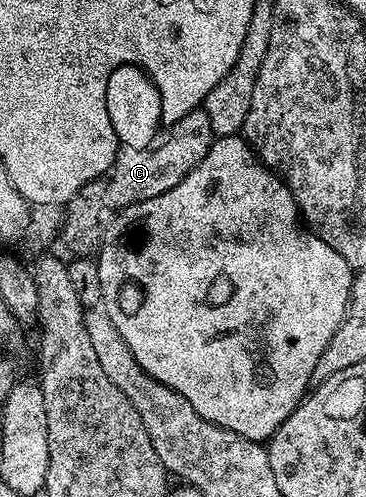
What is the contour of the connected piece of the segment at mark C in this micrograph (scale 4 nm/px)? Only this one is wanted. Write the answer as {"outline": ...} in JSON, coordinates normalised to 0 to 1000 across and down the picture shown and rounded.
{"outline":[[[560,217],[527,219],[503,239],[462,254],[454,278],[434,282],[413,298],[372,302],[369,296],[325,298],[311,332],[287,358],[298,380],[290,384],[290,404],[301,414],[331,425],[352,412],[383,408],[393,400],[415,400],[426,392],[448,392],[448,384],[470,384],[557,312],[568,312],[574,290],[590,282],[579,264],[579,247],[568,247]]]}

